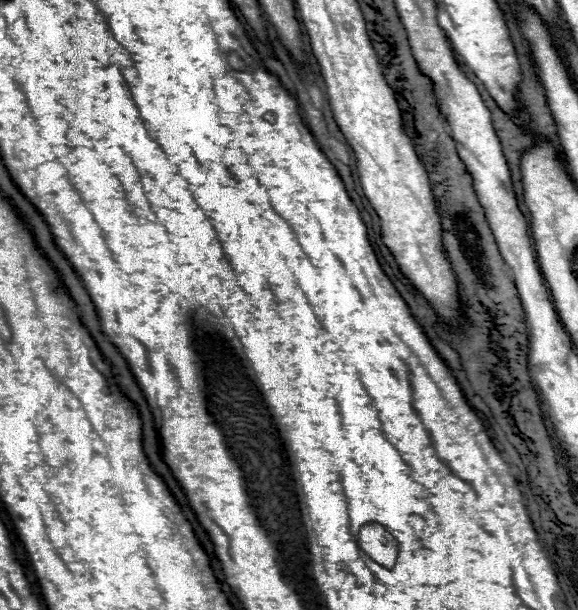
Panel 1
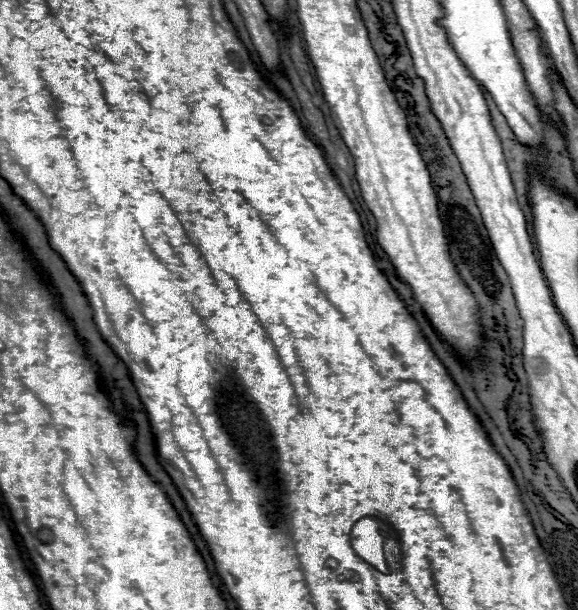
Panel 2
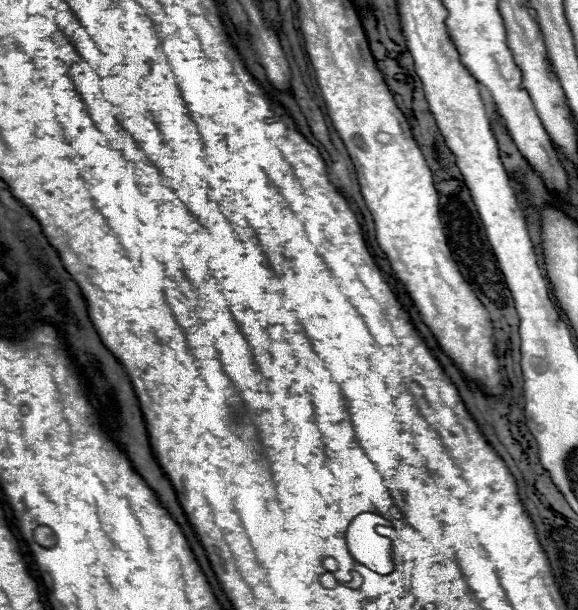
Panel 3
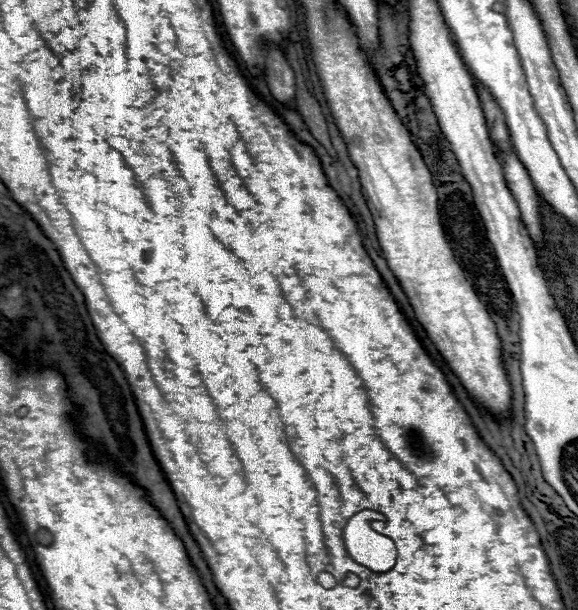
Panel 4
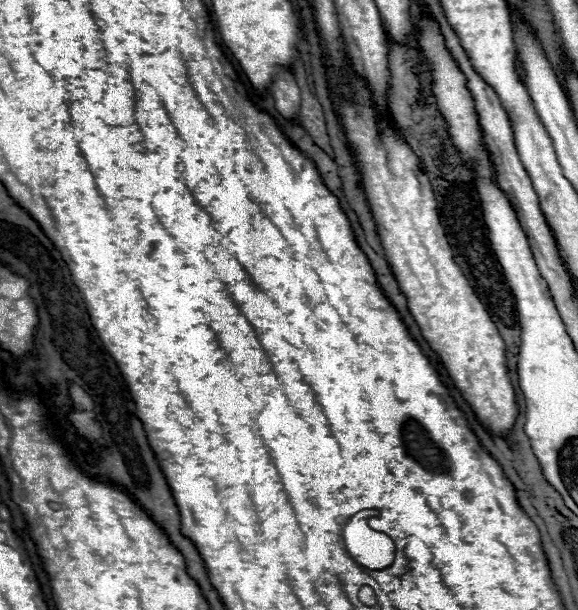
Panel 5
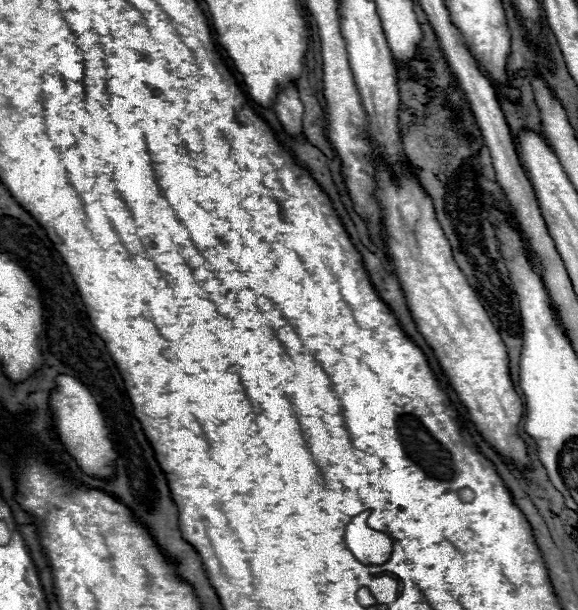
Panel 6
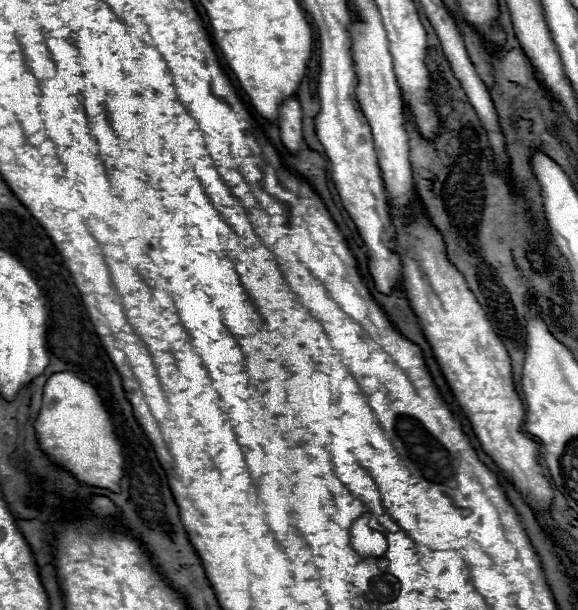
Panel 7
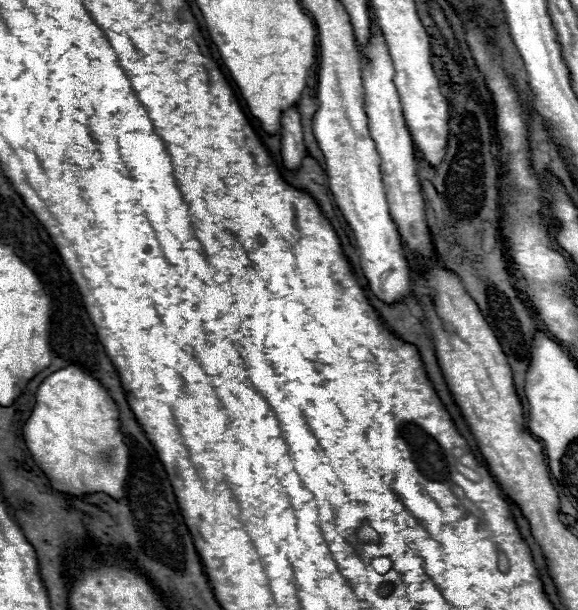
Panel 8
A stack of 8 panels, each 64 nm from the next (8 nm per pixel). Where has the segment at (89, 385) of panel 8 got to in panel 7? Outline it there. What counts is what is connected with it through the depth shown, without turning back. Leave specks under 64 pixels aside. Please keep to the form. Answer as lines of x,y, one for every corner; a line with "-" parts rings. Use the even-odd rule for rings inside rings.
74,372
52,374
44,386
42,410
34,422
34,428
42,450
52,458
52,462
62,464
82,484
108,488
112,492
120,490
124,464
122,448
114,436
110,412
96,394
94,386
80,380

